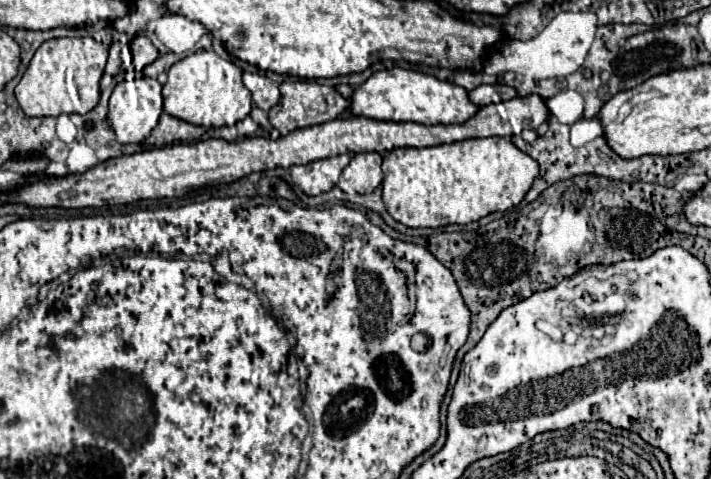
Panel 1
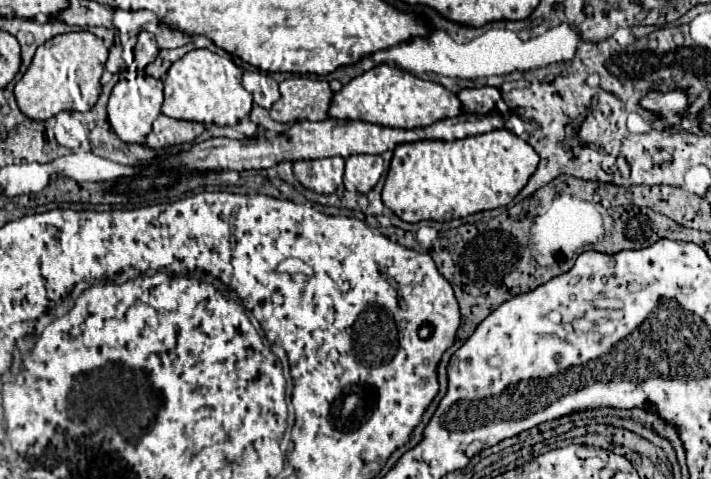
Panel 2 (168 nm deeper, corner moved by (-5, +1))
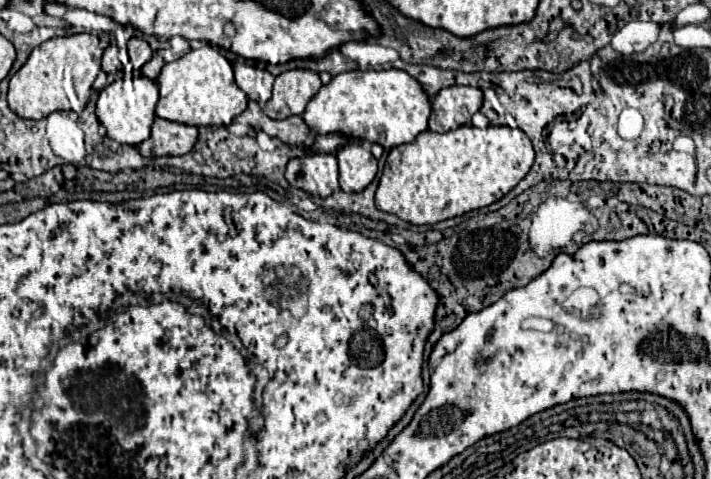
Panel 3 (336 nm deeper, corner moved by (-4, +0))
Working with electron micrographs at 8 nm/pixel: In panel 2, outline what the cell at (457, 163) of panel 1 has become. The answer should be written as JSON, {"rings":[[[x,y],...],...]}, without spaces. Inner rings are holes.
{"rings":[[[495,129],[491,133],[473,135],[455,141],[439,141],[439,139],[423,139],[401,143],[393,151],[393,159],[387,171],[385,187],[383,187],[383,203],[389,207],[397,217],[407,223],[417,221],[451,221],[459,217],[467,217],[479,211],[497,209],[509,205],[513,197],[525,187],[529,177],[535,173],[539,157],[535,149],[507,129]]]}

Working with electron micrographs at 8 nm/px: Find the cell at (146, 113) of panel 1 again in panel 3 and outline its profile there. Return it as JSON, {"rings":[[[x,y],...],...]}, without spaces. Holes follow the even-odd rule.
{"rings":[[[142,75],[134,78],[134,83],[128,84],[124,78],[114,80],[100,92],[100,98],[96,104],[96,116],[98,116],[100,124],[106,128],[106,134],[112,140],[116,140],[120,144],[130,144],[130,146],[138,146],[140,142],[144,142],[150,136],[150,126],[156,118],[154,108],[158,102],[156,82],[152,82]]]}

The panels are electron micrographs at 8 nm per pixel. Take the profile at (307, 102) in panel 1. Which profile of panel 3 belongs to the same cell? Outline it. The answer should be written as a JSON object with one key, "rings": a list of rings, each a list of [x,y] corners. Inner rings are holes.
{"rings":[[[288,70],[276,76],[272,98],[264,104],[264,112],[274,120],[304,114],[308,102],[322,88],[320,76],[310,70]]]}

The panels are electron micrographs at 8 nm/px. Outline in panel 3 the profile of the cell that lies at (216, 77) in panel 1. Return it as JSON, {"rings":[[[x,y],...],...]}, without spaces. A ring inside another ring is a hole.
{"rings":[[[210,44],[190,50],[182,58],[166,64],[156,78],[160,86],[160,100],[156,116],[190,126],[228,126],[238,114],[246,110],[248,96],[238,88],[230,62]]]}

